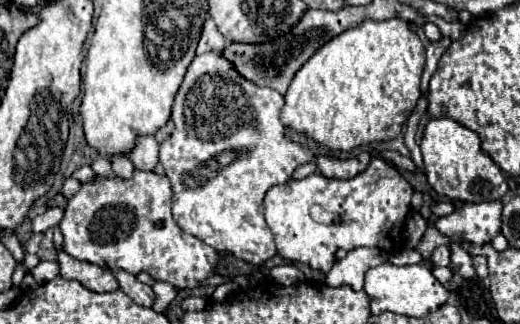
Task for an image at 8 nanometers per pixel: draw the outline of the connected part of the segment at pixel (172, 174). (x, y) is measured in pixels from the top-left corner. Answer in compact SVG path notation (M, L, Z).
M206 52L196 56L188 66L184 82L176 94L172 106L172 120L176 124L170 140L160 144L160 164L172 182L172 214L176 224L206 242L208 246L230 252L250 264L262 264L276 254L274 236L264 220L264 194L270 186L288 182L292 172L306 162L314 162L308 148L284 138L284 126L280 122L280 108L284 106L282 94L272 88L260 88L244 80L234 66L218 52Z

